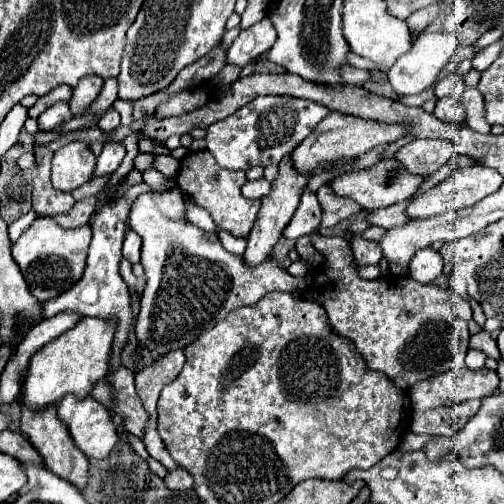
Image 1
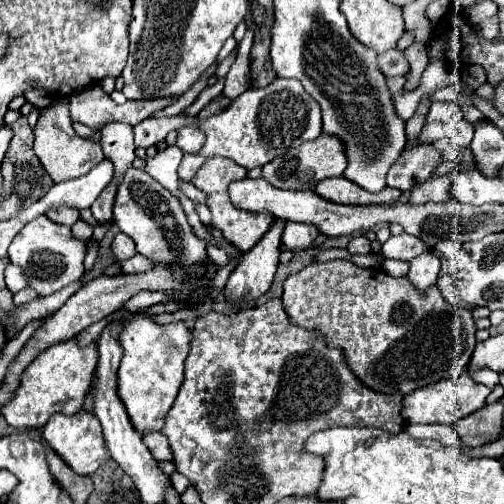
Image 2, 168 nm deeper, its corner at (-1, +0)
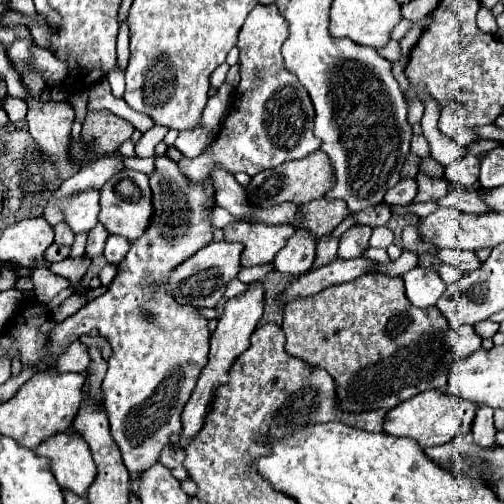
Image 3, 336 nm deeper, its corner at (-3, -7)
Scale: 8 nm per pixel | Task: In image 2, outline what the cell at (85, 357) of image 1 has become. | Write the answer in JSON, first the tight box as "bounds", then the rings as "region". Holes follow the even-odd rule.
{"bounds":[1,339,97,429],"region":[[[75,339],[55,343],[45,349],[35,361],[23,371],[15,395],[1,407],[1,415],[7,425],[19,429],[41,429],[53,413],[75,415],[81,411],[83,399],[91,387],[93,371],[97,367],[97,345],[79,347]]]}

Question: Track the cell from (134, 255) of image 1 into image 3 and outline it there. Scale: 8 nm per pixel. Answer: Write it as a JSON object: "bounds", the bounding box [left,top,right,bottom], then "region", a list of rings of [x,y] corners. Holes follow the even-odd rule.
{"bounds":[105,236,129,264],"region":[[[109,236],[105,246],[105,258],[109,264],[119,264],[125,258],[125,252],[129,252],[129,240],[121,236]]]}

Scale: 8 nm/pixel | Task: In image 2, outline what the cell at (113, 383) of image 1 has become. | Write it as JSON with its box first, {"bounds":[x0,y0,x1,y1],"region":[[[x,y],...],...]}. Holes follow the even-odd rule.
{"bounds":[143,433,173,461],"region":[[[147,433],[147,437],[143,437],[143,441],[151,449],[151,453],[157,461],[173,461],[173,451],[163,433]]]}

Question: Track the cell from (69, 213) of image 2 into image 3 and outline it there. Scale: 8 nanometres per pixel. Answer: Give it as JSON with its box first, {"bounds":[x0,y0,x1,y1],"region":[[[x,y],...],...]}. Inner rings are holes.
{"bounds":[55,222,75,244],"region":[[[61,222],[55,226],[55,244],[73,244],[73,238],[75,238],[75,232],[69,228],[69,224]]]}

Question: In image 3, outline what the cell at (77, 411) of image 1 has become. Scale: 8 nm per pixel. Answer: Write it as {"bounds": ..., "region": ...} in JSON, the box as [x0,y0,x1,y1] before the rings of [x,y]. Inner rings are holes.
{"bounds":[35,432,97,496],"region":[[[73,432],[53,434],[35,452],[51,458],[51,472],[61,488],[71,488],[75,494],[85,496],[97,476],[97,466],[81,436],[73,436]]]}

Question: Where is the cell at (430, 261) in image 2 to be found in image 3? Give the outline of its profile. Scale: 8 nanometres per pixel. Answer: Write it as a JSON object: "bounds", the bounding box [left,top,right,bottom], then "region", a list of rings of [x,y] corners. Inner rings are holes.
{"bounds":[403,266,445,308],"region":[[[417,266],[417,268],[409,270],[403,276],[403,280],[405,280],[407,298],[417,308],[435,306],[437,300],[441,298],[441,294],[445,292],[445,282],[433,268]]]}

